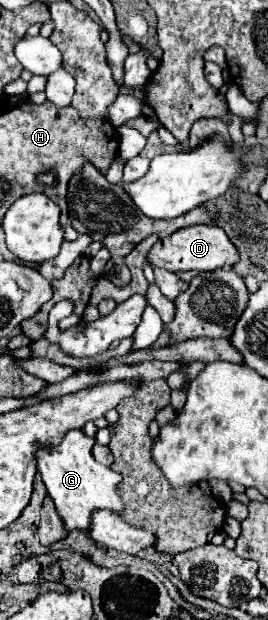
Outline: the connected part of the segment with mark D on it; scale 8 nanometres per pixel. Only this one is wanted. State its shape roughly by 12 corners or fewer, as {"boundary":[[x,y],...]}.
{"boundary":[[218,225],[160,239],[148,261],[168,271],[232,267],[238,249]]}

